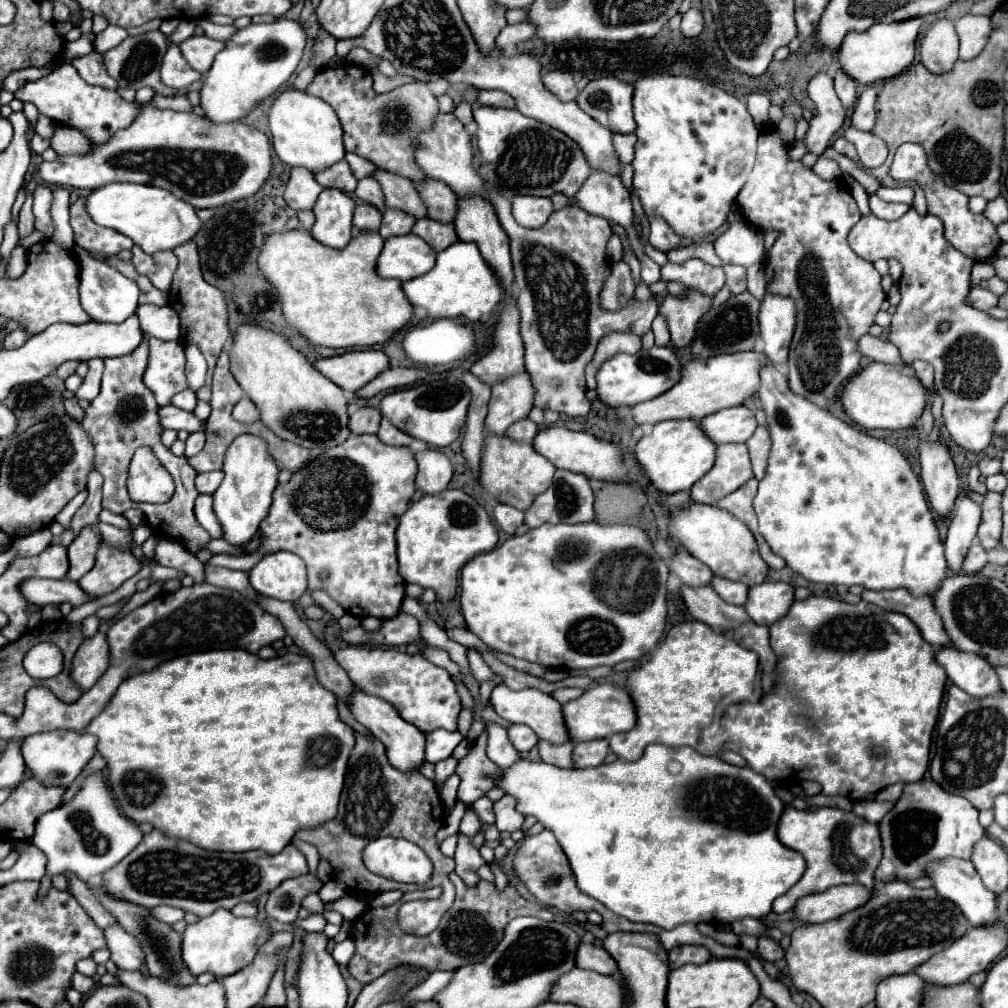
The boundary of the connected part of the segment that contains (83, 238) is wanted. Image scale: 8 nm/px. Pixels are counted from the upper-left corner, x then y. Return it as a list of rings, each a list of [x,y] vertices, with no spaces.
[[[78,198],[70,206],[70,224],[74,230],[74,244],[84,248],[90,256],[94,256],[94,260],[104,260],[106,256],[118,254],[120,250],[132,250],[134,246],[128,236],[98,226],[86,214],[86,198]]]

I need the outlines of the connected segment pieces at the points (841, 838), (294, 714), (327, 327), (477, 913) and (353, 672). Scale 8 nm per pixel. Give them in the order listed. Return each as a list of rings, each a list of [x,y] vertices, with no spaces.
[[[786,808],[780,824],[778,824],[778,838],[784,846],[798,850],[806,858],[806,874],[800,878],[796,886],[792,886],[784,896],[774,902],[774,912],[782,914],[788,912],[794,902],[808,894],[826,892],[832,886],[840,884],[862,884],[866,888],[872,886],[874,870],[882,860],[882,838],[880,838],[880,824],[868,822],[866,818],[854,814],[852,810],[844,812],[838,808],[812,808],[812,810],[798,810]]]
[[[212,650],[212,652],[192,652],[180,658],[162,662],[152,672],[144,672],[128,678],[120,684],[114,698],[86,728],[86,732],[98,736],[98,752],[106,758],[106,778],[116,796],[120,810],[134,820],[150,822],[154,828],[164,830],[168,836],[190,840],[196,846],[216,852],[248,852],[262,850],[266,854],[278,854],[298,830],[312,830],[322,822],[336,818],[342,792],[342,782],[346,778],[346,766],[350,760],[350,750],[354,750],[354,730],[344,724],[338,716],[336,698],[330,694],[318,680],[314,664],[308,656],[302,654],[282,654],[270,660],[262,660],[256,654],[246,650]]]
[[[296,228],[288,232],[274,232],[266,236],[258,254],[258,268],[262,276],[282,302],[282,314],[286,322],[306,340],[316,346],[328,348],[352,348],[372,346],[386,342],[396,330],[400,330],[412,318],[412,304],[406,300],[398,280],[384,280],[376,274],[376,258],[382,250],[382,236],[378,232],[360,232],[342,250],[328,248],[310,236],[308,230]]]
[[[456,872],[450,874],[450,882],[456,888],[456,898],[452,908],[444,914],[442,924],[428,936],[412,936],[406,934],[398,924],[398,910],[406,900],[422,898],[422,890],[410,892],[402,896],[396,904],[388,908],[376,908],[364,912],[352,926],[352,938],[356,942],[356,954],[352,956],[348,970],[362,984],[372,982],[382,976],[386,970],[392,970],[398,964],[414,964],[426,966],[426,970],[456,970],[468,966],[470,962],[482,962],[494,950],[494,946],[502,940],[504,928],[510,920],[518,916],[538,916],[542,920],[554,920],[552,910],[538,902],[530,902],[518,894],[518,890],[508,884],[504,890],[498,890],[492,882],[480,880],[478,886],[464,886],[462,878]]]
[[[348,646],[334,652],[334,658],[346,670],[356,688],[390,702],[406,722],[414,724],[424,734],[436,728],[444,728],[448,732],[456,730],[456,718],[462,708],[456,686],[444,668],[430,664],[424,656],[410,656],[396,648]]]

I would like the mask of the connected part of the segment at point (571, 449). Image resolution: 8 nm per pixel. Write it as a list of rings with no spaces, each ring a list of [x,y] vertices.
[[[548,426],[546,430],[540,430],[536,434],[532,446],[538,454],[548,458],[556,468],[578,472],[588,478],[606,480],[606,482],[626,482],[628,480],[628,468],[624,464],[624,454],[620,452],[620,448],[614,446],[612,442],[598,440],[592,434],[572,432],[564,426]]]

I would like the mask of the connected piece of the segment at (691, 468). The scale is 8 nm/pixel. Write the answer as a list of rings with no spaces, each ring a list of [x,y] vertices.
[[[666,420],[652,428],[652,434],[642,436],[636,444],[636,460],[644,478],[664,494],[688,492],[696,480],[700,480],[714,464],[716,444],[706,438],[696,420]]]

